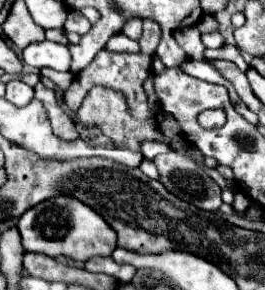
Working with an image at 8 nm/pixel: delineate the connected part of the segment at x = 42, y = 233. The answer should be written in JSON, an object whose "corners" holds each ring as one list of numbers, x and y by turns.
{"corners":[[55,197,25,211,17,223,25,251,43,253,49,257,71,257,75,261,87,261,95,255,111,255,117,247,117,233,87,205,73,197]]}

